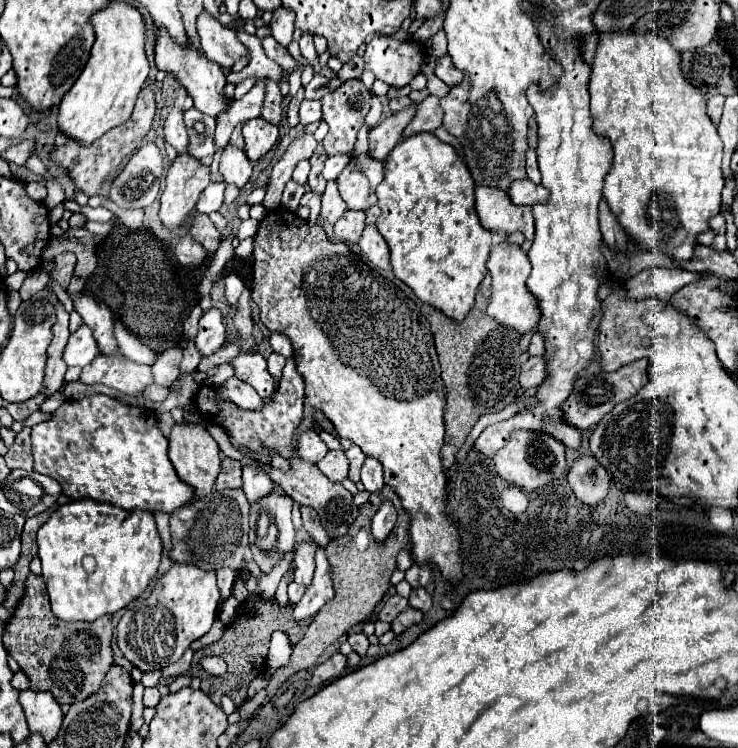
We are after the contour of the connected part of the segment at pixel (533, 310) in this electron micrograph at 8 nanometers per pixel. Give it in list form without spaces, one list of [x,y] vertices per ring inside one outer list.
[[[503,239],[499,245],[491,249],[487,269],[491,273],[491,283],[493,283],[487,315],[493,317],[497,323],[503,323],[505,327],[519,331],[521,335],[531,331],[539,323],[539,307],[535,307],[535,299],[531,299],[531,291],[527,291],[525,285],[531,271],[527,253],[519,245],[511,245],[507,239]]]

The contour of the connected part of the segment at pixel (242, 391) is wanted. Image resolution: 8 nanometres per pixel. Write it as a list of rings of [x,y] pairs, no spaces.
[[[229,377],[225,383],[221,383],[217,387],[217,391],[219,391],[219,395],[225,401],[233,401],[241,409],[253,411],[253,409],[259,409],[263,405],[261,397],[253,391],[253,387],[247,385],[247,383],[243,383],[243,381],[239,381],[237,377]]]

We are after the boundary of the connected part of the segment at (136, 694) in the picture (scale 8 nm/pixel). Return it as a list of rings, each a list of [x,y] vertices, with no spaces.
[[[135,683],[135,691],[133,691],[133,707],[131,707],[131,729],[133,731],[139,731],[141,725],[143,725],[143,685],[141,683]]]

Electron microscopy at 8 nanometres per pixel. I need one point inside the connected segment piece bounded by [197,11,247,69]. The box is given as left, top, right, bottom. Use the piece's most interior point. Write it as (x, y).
(220, 45)

